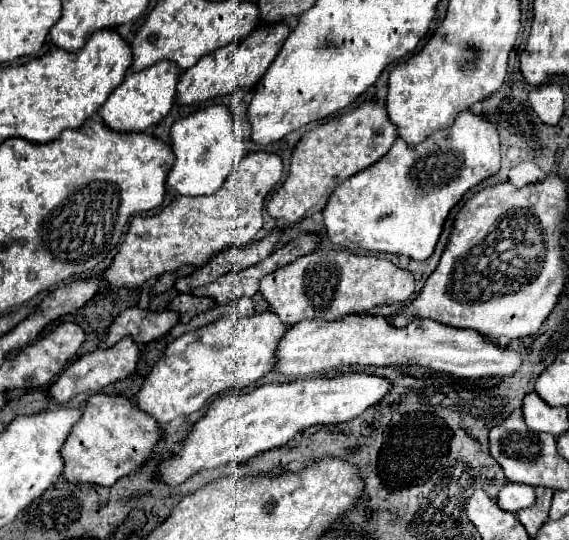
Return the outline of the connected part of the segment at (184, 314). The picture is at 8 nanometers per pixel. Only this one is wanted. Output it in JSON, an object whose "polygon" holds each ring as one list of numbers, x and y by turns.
{"polygon":[[178,294,178,296,170,302,168,308,180,312,180,320,182,320,182,322,188,322,188,320,192,320,196,314,212,308,214,304,216,304,214,298,208,298,208,296,200,298,200,296,194,296,194,294]]}

